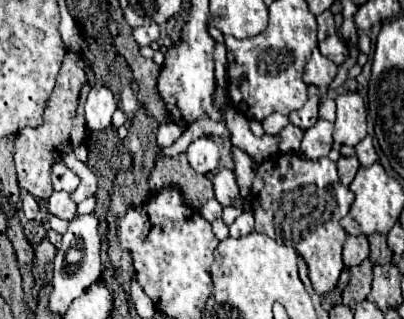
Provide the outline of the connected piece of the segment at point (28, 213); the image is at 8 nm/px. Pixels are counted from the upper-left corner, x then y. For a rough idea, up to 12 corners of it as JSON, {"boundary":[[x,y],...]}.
{"boundary":[[23,194],[21,214],[25,220],[39,216],[39,204],[31,194]]}

